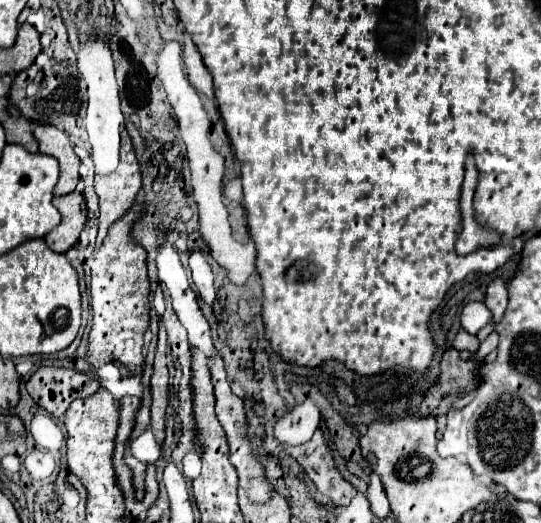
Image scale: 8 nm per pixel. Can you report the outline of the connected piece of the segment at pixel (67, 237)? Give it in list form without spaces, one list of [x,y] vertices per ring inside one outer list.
[[[78,192],[56,196],[54,206],[62,214],[62,222],[50,234],[44,236],[44,242],[58,254],[68,252],[80,238],[80,232],[86,224],[86,202],[84,196]]]

